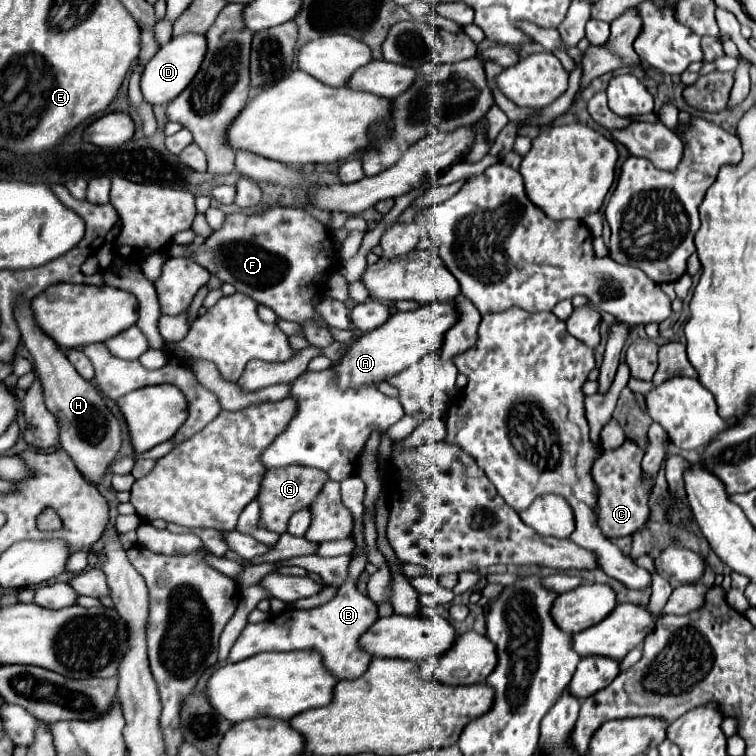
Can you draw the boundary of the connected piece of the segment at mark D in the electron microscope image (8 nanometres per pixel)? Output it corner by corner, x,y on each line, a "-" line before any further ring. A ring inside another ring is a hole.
180,35
174,37
172,41
168,41
148,63
146,69
142,73
142,95
144,101
150,105
164,105
170,103
172,99
176,99
176,95
180,95
180,91
184,91
184,87
192,81
192,77
196,75
202,59
204,59
204,51
206,51
206,39
204,35

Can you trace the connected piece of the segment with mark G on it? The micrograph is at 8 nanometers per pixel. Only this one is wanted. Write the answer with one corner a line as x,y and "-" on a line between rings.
290,465
290,467
268,469
260,481
260,493
256,497
256,501
260,503
260,527
274,533
284,533
288,527
288,519
296,511
308,509
318,497
318,491
322,491
326,481
328,475
324,475
324,471
318,471
314,467

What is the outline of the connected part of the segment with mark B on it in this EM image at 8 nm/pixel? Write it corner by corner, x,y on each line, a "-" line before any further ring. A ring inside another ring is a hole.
364,543
360,555
356,555
350,563
348,581
336,591
332,601
320,607
314,607
314,609
292,609
290,607
282,611
280,615
274,615
262,623
256,623
256,625
248,623
246,629
236,639
228,661
236,663
256,653
262,653
262,651
316,651
322,655
324,667
336,679
342,681
342,679
360,677
366,671
372,657
358,647
358,637
378,619
376,605
368,597
358,593
356,589
356,579
364,571
366,565
368,565
368,553
366,553
366,543

